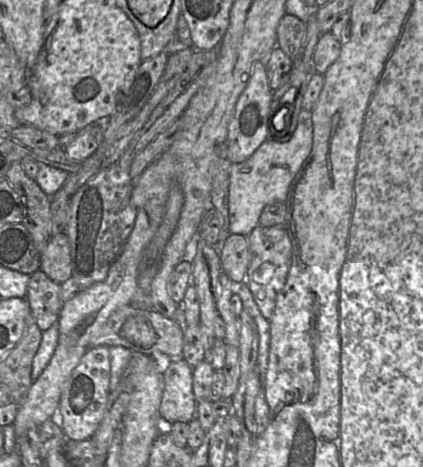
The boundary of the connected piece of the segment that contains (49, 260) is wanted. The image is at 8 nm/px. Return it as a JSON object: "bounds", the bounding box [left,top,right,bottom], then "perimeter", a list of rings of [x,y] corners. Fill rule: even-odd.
{"bounds":[40,232,71,285],"perimeter":[[[64,232],[51,236],[46,249],[40,255],[40,269],[60,285],[71,277],[71,248]]]}

